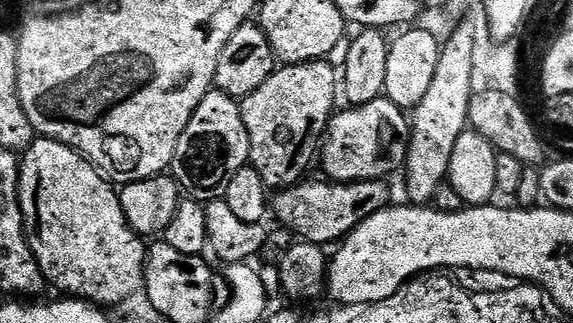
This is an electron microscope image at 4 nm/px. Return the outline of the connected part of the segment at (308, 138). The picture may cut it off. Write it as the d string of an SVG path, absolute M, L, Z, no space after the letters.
M328 59L312 60L306 64L286 64L278 67L250 96L240 101L243 126L247 126L249 139L249 164L263 178L266 188L280 190L292 188L306 179L309 163L314 163L319 145L335 115L333 103L339 100L339 72L329 64Z

